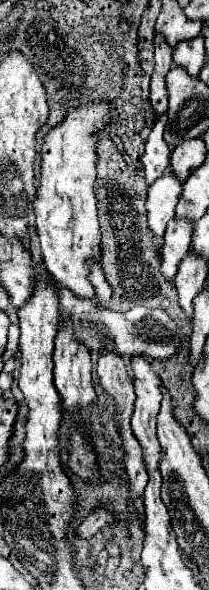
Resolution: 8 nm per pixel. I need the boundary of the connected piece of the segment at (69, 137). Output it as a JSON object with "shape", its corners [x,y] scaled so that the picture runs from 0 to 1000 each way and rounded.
{"shape":[[[507,173],[335,183],[316,200],[211,231],[201,244],[201,285],[163,339],[191,424],[211,451],[258,478],[335,488],[383,505],[450,505],[411,444],[478,427],[478,386],[450,332],[459,227],[507,210],[526,210],[526,180]]]}

